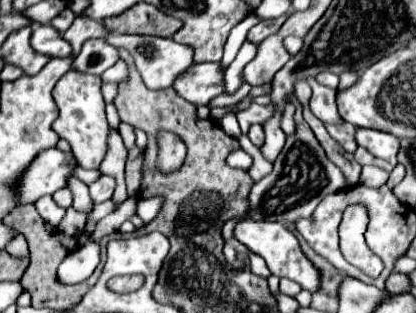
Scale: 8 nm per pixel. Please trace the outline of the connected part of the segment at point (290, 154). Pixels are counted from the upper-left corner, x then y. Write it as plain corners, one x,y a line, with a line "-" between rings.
290,95
291,101
296,105
294,120
296,123
296,132
290,134
286,138
284,150
278,154
278,158
274,160
274,168
270,174
266,174
264,178
260,178
258,182
254,182
252,190
250,190
250,210
246,216
242,218
232,218
222,226
222,236
224,240
230,240
234,236
234,226
244,220
244,218
252,218
252,220
270,220
270,222
282,222
282,224
292,224
298,218
310,218
314,208
318,206
318,202
332,192
340,192
342,188
346,188
346,178
340,172
338,166
334,166
322,146
318,144
314,132
310,130
310,126
304,122
303,106
297,102
294,95

